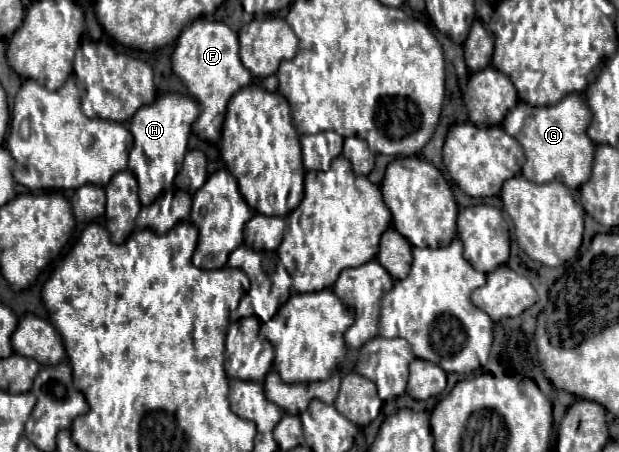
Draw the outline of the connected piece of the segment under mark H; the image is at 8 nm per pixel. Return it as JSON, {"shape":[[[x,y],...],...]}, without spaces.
{"shape":[[[164,93],[152,105],[138,109],[136,115],[130,119],[128,129],[134,141],[130,151],[130,171],[134,173],[140,187],[139,199],[143,206],[150,205],[162,194],[164,187],[168,189],[172,185],[172,180],[174,181],[176,173],[180,171],[180,161],[186,155],[190,129],[198,113],[198,105],[190,97],[178,93]]]}

